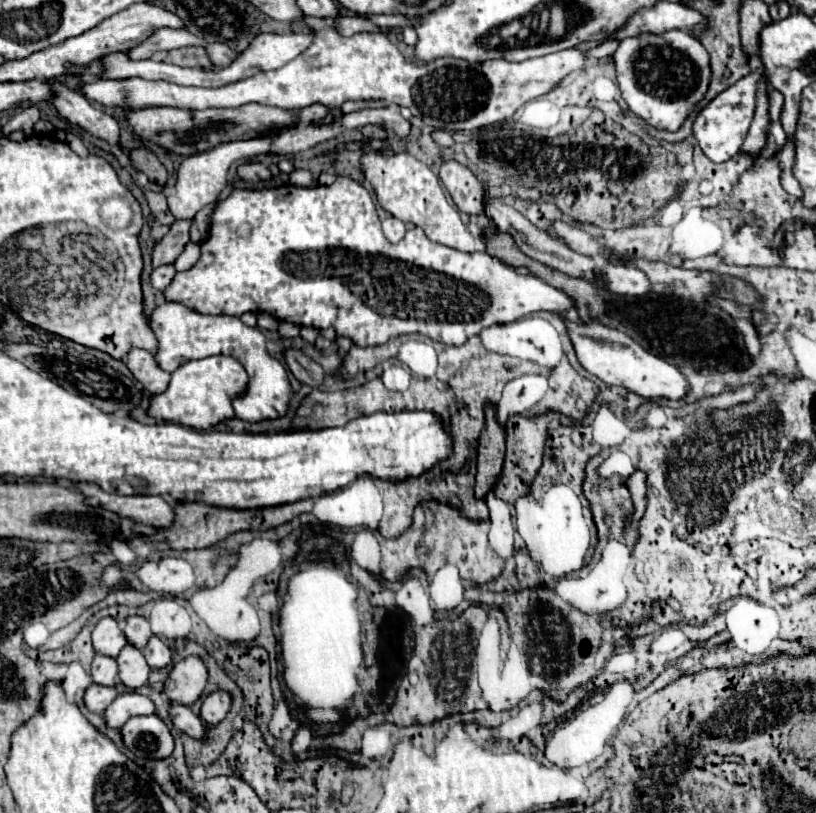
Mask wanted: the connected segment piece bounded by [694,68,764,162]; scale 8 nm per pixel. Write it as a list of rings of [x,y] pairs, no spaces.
[[[758,68],[754,72],[750,72],[748,76],[744,76],[740,82],[736,82],[734,86],[730,86],[728,90],[724,90],[722,94],[718,94],[696,118],[694,122],[694,138],[698,140],[698,144],[702,146],[704,154],[712,160],[712,162],[726,162],[732,156],[738,154],[740,150],[740,142],[744,142],[744,134],[748,134],[748,126],[754,118],[754,110],[756,110],[756,82],[760,82],[764,74],[764,68]]]

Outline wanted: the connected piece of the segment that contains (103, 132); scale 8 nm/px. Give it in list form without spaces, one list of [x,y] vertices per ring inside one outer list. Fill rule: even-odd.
[[[64,86],[64,94],[60,98],[52,98],[52,104],[58,108],[58,112],[72,124],[78,124],[88,134],[102,138],[110,144],[120,144],[120,126],[118,122],[104,114],[102,110],[94,108],[82,94],[76,90],[70,90]]]

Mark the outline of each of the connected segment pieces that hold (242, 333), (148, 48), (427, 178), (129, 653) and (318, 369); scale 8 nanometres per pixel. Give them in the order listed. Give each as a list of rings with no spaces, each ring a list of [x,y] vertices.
[[[166,302],[158,306],[150,316],[150,326],[160,342],[160,350],[156,354],[156,362],[162,370],[174,372],[178,366],[190,360],[200,360],[206,356],[222,354],[240,360],[246,368],[250,382],[248,394],[234,402],[236,416],[246,422],[260,422],[260,420],[274,420],[282,418],[288,412],[288,404],[292,398],[292,386],[288,382],[288,374],[284,366],[274,360],[266,350],[266,338],[258,328],[250,328],[236,316],[206,316],[180,306],[178,302]]]
[[[158,30],[140,46],[128,50],[128,56],[142,60],[142,58],[150,58],[158,50],[174,50],[182,46],[208,46],[208,42],[186,30]]]
[[[364,152],[360,156],[360,170],[364,172],[364,178],[372,184],[382,210],[390,212],[402,222],[412,222],[420,226],[432,242],[464,252],[474,252],[474,236],[460,220],[458,210],[448,204],[438,176],[424,162],[416,160],[408,152],[388,156],[384,156],[382,152]]]
[[[126,644],[122,652],[116,658],[118,662],[118,676],[120,682],[128,688],[140,688],[148,682],[150,666],[144,662],[144,656],[140,650],[136,650],[132,644]]]
[[[288,350],[286,352],[286,364],[290,366],[296,380],[302,384],[308,384],[312,388],[318,388],[324,382],[324,370],[320,364],[316,364],[312,358],[304,356],[300,350]]]

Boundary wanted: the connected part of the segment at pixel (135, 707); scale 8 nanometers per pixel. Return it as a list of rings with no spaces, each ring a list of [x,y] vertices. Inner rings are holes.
[[[126,692],[120,694],[106,710],[104,710],[104,720],[106,726],[110,728],[122,728],[124,722],[132,716],[144,716],[144,714],[152,714],[154,712],[154,704],[148,696],[142,696],[138,692]]]

